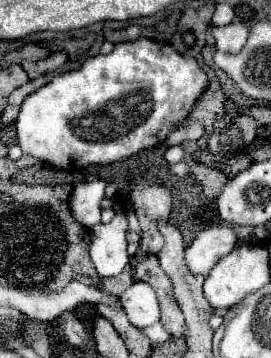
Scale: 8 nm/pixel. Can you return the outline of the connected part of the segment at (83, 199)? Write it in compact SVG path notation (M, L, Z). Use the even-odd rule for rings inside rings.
M93 180L93 182L81 182L71 194L71 214L75 220L79 220L81 226L91 230L91 226L97 224L97 218L101 216L99 202L105 198L105 182Z

